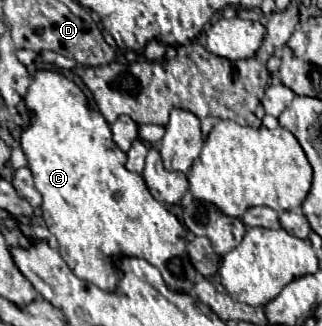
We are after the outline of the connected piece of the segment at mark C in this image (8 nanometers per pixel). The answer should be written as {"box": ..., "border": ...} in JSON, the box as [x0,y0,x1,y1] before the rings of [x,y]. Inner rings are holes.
{"box":[21,69,199,293],"border":[[[39,69],[31,77],[25,105],[31,111],[33,123],[21,133],[21,149],[27,155],[35,189],[42,197],[41,216],[51,235],[59,241],[59,253],[71,271],[79,279],[91,281],[103,291],[111,291],[117,281],[117,275],[113,273],[115,261],[123,255],[133,255],[155,265],[161,271],[167,287],[189,293],[193,283],[199,279],[199,273],[193,271],[189,257],[183,255],[187,249],[183,225],[173,213],[151,197],[141,175],[125,169],[125,153],[113,143],[107,121],[99,111],[89,107],[85,93],[63,73]]]}

